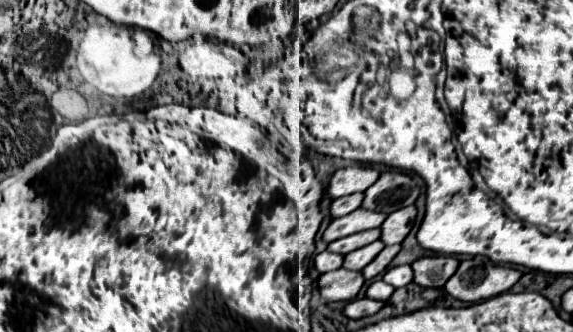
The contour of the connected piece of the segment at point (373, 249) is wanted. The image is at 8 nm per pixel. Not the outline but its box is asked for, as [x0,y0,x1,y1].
[343,240,385,270]

